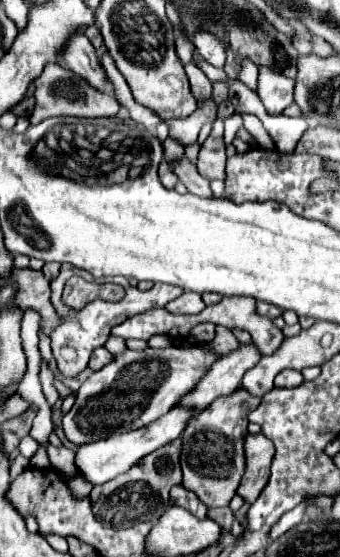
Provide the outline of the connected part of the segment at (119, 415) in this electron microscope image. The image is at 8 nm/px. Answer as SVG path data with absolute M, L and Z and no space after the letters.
M148 346L144 350L126 350L120 356L114 356L102 370L92 372L76 392L76 402L62 420L66 438L82 446L98 438L108 438L114 432L138 430L158 420L194 390L218 358L220 356L208 346Z

